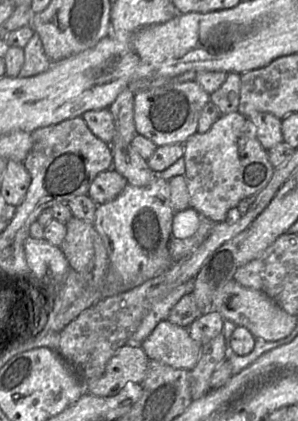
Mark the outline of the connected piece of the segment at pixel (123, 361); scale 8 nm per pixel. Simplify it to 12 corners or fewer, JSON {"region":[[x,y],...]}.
{"region":[[127,344],[85,392],[109,397],[144,380],[149,357]]}

